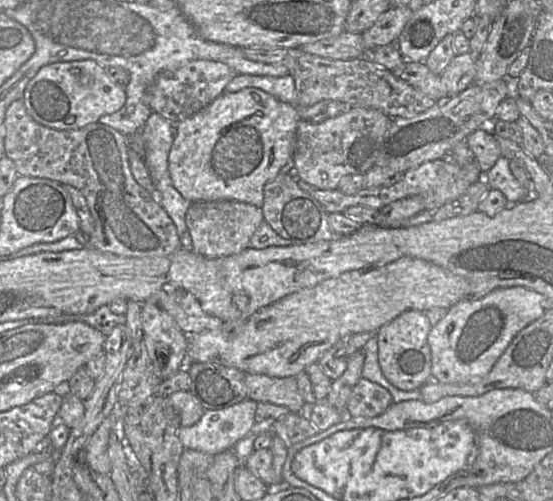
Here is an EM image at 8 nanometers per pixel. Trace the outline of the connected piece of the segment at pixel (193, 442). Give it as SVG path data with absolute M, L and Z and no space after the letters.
M245 399L235 405L218 410L205 410L201 419L190 427L179 426L176 436L185 449L192 449L217 455L233 449L238 460L238 467L245 466L254 450L254 441L262 433L250 433L255 424L257 402Z

